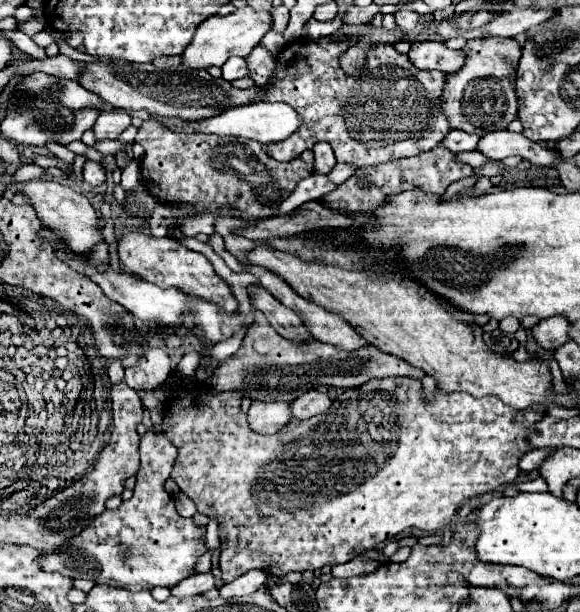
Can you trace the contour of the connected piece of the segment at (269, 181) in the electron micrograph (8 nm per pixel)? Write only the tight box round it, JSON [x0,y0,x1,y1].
[135,118,313,218]

